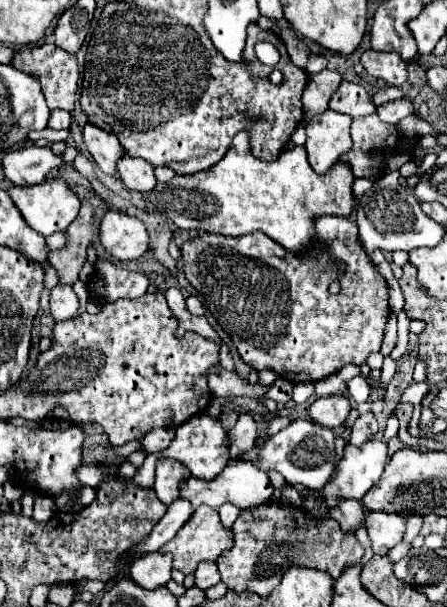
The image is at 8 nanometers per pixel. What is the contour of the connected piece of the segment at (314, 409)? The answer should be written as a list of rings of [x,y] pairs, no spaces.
[[[332,394],[326,398],[314,400],[312,406],[308,408],[308,418],[314,420],[316,424],[322,424],[328,428],[338,428],[344,424],[350,410],[352,410],[350,400],[344,394]]]

